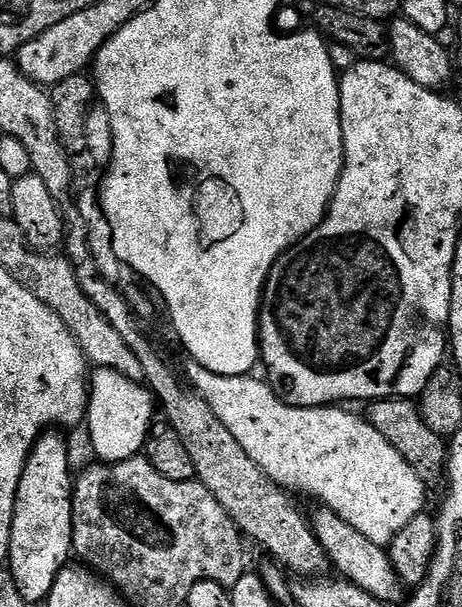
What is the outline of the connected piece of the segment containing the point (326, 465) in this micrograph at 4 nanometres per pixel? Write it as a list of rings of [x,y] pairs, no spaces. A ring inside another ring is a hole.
[[[190,360],[187,365],[184,376],[189,387],[202,396],[208,406],[212,406],[214,416],[228,426],[232,436],[240,442],[240,446],[244,446],[244,452],[252,458],[252,462],[256,462],[256,466],[260,466],[260,470],[264,470],[264,474],[268,474],[268,478],[272,478],[272,482],[291,493],[303,492],[314,500],[322,500],[318,502],[344,518],[348,526],[360,530],[364,538],[389,546],[396,534],[400,534],[400,530],[404,530],[404,526],[408,526],[408,522],[412,522],[412,518],[419,516],[427,507],[427,485],[365,415],[345,412],[342,406],[297,408],[287,404],[265,379],[257,380],[257,375],[212,374],[212,370],[200,366],[200,362],[195,360]]]

